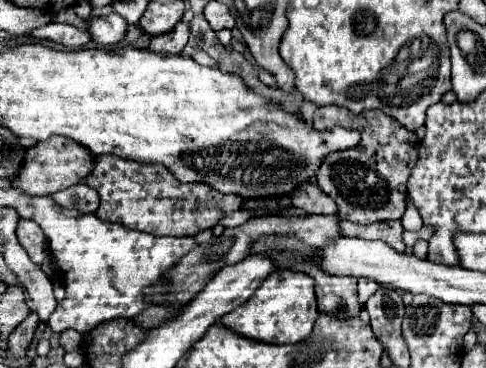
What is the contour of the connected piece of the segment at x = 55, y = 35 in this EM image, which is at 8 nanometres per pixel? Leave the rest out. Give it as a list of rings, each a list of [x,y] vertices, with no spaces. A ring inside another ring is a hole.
[[[48,23],[48,25],[32,31],[30,35],[36,39],[50,39],[50,41],[66,45],[70,49],[76,49],[76,47],[82,47],[84,43],[88,43],[88,33],[84,33],[84,29],[78,29],[68,23]]]

